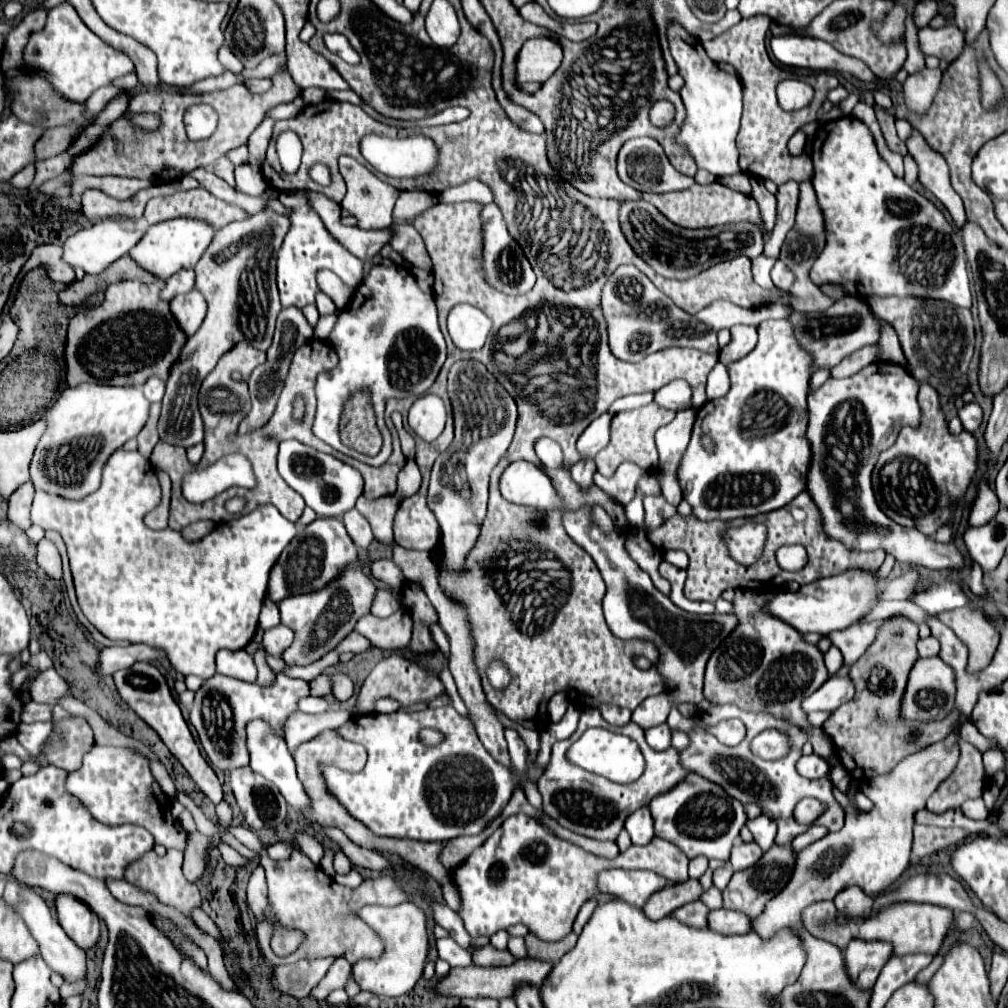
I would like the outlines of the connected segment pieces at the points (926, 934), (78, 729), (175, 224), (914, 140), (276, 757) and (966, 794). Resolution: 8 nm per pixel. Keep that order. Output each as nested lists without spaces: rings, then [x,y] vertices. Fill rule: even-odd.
[[[894,902],[886,908],[880,908],[872,918],[860,924],[860,932],[854,938],[860,940],[880,940],[892,944],[892,956],[906,956],[906,954],[936,954],[942,946],[948,926],[954,920],[954,912],[942,906],[932,904],[918,904],[918,902]]]
[[[70,716],[60,722],[54,722],[54,734],[60,736],[62,748],[46,744],[42,756],[48,764],[60,766],[68,772],[74,772],[82,766],[84,754],[94,746],[94,736],[90,724],[80,716]]]
[[[174,218],[174,220],[164,220],[146,230],[146,234],[140,238],[140,242],[128,252],[132,260],[138,262],[146,272],[154,274],[160,280],[168,280],[172,274],[184,268],[194,268],[194,264],[200,260],[204,250],[208,248],[208,242],[212,240],[214,228],[202,220],[192,220],[192,218]]]
[[[912,128],[912,134],[906,138],[906,146],[914,162],[918,164],[918,180],[924,188],[928,188],[950,212],[954,224],[962,228],[966,224],[966,214],[960,196],[950,186],[948,164],[938,150],[932,150],[924,136]]]
[[[250,720],[246,724],[246,746],[248,746],[248,754],[250,754],[250,768],[258,774],[262,774],[264,778],[268,778],[270,782],[274,782],[278,786],[278,790],[284,794],[286,802],[296,810],[302,812],[308,806],[308,796],[304,794],[304,788],[296,776],[296,764],[292,754],[286,748],[286,740],[284,736],[278,736],[272,732],[272,726],[264,720]]]
[[[960,740],[960,760],[948,780],[928,800],[928,810],[950,810],[960,806],[964,800],[980,798],[984,792],[984,766],[982,754],[968,742]]]

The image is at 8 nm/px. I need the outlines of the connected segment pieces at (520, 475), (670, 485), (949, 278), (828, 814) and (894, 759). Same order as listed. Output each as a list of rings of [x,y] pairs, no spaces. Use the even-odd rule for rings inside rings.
[[[516,460],[500,476],[500,494],[512,504],[532,506],[540,512],[560,508],[562,502],[550,484],[550,478],[532,462]]]
[[[688,408],[684,412],[678,412],[670,424],[662,426],[656,432],[656,446],[660,452],[658,470],[662,474],[662,496],[672,506],[678,506],[682,500],[682,490],[676,482],[676,466],[688,446],[694,418],[696,418],[696,410]]]
[[[856,116],[822,122],[814,134],[812,162],[812,184],[826,230],[826,246],[810,268],[810,280],[816,286],[836,284],[848,296],[856,298],[932,298],[956,304],[960,308],[972,306],[966,254],[958,230],[946,222],[944,214],[930,200],[892,174],[890,166],[880,158],[874,136],[864,122],[860,122]]]
[[[728,704],[728,706],[712,706],[712,708],[708,708],[706,712],[698,712],[696,718],[698,718],[700,722],[704,722],[704,724],[710,724],[710,726],[714,726],[714,724],[720,722],[720,720],[728,720],[728,718],[740,718],[740,720],[744,722],[744,726],[746,726],[746,738],[744,738],[738,746],[732,746],[732,748],[730,748],[730,746],[724,746],[724,744],[720,744],[720,742],[716,740],[716,736],[706,734],[706,732],[702,732],[702,730],[696,730],[696,732],[690,734],[692,744],[680,754],[680,758],[682,758],[684,768],[688,768],[690,772],[696,772],[696,774],[700,774],[700,776],[704,776],[704,778],[708,778],[708,780],[720,784],[732,798],[740,800],[742,804],[748,804],[748,802],[754,800],[754,802],[762,808],[764,814],[768,814],[770,818],[776,820],[776,824],[778,824],[778,834],[776,834],[776,840],[774,840],[774,842],[776,842],[778,846],[788,846],[788,844],[794,840],[794,836],[806,832],[806,826],[800,826],[800,824],[792,818],[792,810],[794,810],[796,802],[798,802],[800,798],[806,798],[806,796],[820,798],[822,802],[828,804],[828,810],[816,820],[816,824],[826,826],[830,832],[836,832],[836,830],[842,828],[842,824],[844,824],[844,810],[842,810],[842,806],[836,802],[836,798],[832,796],[832,782],[830,782],[828,778],[816,778],[816,780],[802,778],[802,776],[796,772],[796,760],[802,756],[802,754],[800,754],[800,748],[802,748],[802,744],[806,742],[806,734],[804,734],[800,728],[792,726],[790,722],[772,718],[770,714],[744,712],[744,710],[740,710],[738,706],[732,706],[732,704]],[[766,728],[784,730],[784,734],[788,736],[788,740],[790,740],[790,752],[788,752],[784,758],[766,762],[766,760],[762,760],[762,758],[752,756],[752,752],[748,750],[752,738],[754,738],[756,734],[760,734],[762,730],[766,730]]]
[[[892,616],[884,620],[876,634],[876,640],[868,646],[868,650],[854,662],[854,666],[848,672],[856,688],[854,698],[836,708],[830,714],[830,718],[822,724],[824,732],[830,734],[830,738],[834,740],[842,766],[850,770],[850,762],[846,762],[844,758],[846,752],[848,758],[852,756],[852,760],[856,762],[856,770],[862,772],[864,780],[890,772],[902,760],[902,756],[914,754],[916,750],[922,750],[932,742],[946,738],[950,730],[956,728],[956,710],[940,722],[904,722],[898,714],[900,698],[908,680],[908,670],[918,660],[916,640],[916,622],[904,616]]]

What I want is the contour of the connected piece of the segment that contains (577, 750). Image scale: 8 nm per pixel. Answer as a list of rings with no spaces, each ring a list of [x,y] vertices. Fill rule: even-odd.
[[[588,728],[568,750],[568,760],[584,770],[590,770],[594,774],[600,774],[612,782],[618,784],[630,784],[636,782],[642,776],[646,763],[638,744],[630,740],[628,736],[614,734],[604,728]]]

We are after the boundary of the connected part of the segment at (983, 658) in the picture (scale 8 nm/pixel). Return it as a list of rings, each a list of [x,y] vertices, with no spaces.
[[[970,602],[964,608],[936,614],[940,622],[954,630],[954,634],[968,646],[968,672],[980,672],[992,662],[998,648],[1000,634],[986,618],[986,610],[978,602]]]

